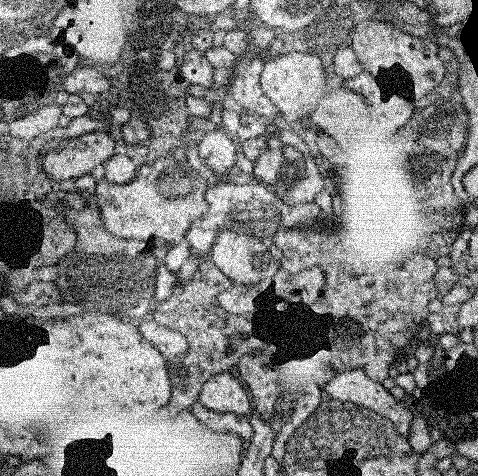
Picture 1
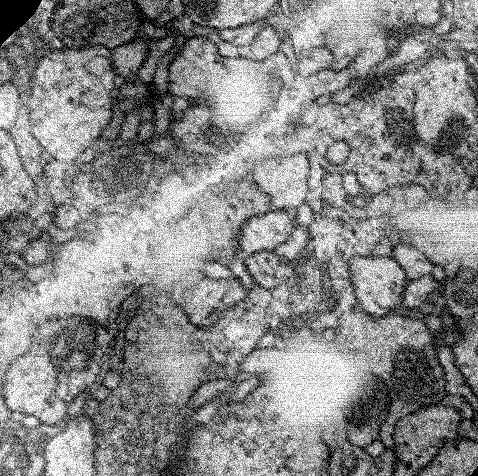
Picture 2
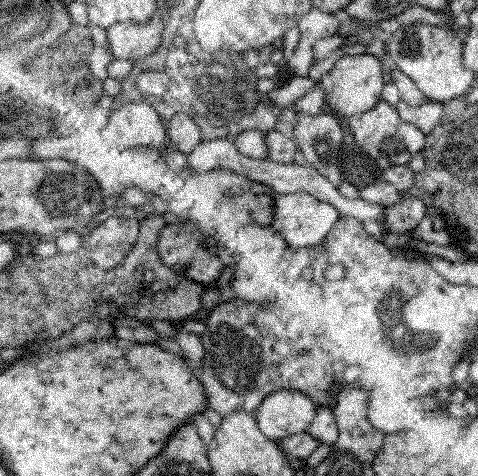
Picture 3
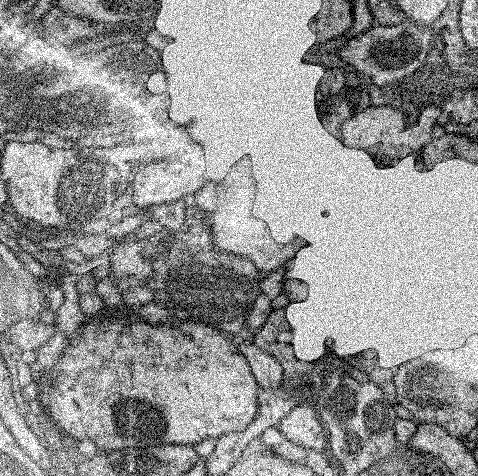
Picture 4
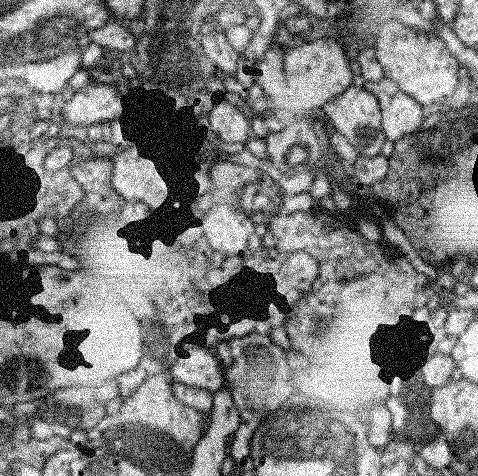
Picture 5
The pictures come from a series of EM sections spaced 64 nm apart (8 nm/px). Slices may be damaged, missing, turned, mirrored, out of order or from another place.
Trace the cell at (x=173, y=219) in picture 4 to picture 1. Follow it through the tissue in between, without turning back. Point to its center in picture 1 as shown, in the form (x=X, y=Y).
(x=86, y=186)

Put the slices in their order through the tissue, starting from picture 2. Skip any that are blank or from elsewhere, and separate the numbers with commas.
2, 3, 5, 1, 4

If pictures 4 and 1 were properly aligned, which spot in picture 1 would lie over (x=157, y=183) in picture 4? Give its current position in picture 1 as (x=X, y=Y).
(x=64, y=165)

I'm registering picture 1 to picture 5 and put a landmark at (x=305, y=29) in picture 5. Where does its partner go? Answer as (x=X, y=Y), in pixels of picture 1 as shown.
(x=279, y=40)

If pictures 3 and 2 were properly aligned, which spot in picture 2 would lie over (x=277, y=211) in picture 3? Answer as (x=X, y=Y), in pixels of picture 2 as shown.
(x=261, y=198)

